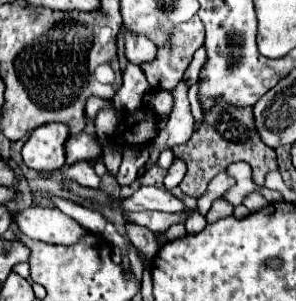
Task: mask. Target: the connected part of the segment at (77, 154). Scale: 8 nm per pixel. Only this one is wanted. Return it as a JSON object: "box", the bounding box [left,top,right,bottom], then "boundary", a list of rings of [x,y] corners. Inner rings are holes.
{"box":[65,133,102,165],"boundary":[[[77,133],[69,137],[65,145],[65,163],[73,165],[79,161],[95,161],[102,153],[102,146],[98,139],[89,133]]]}

